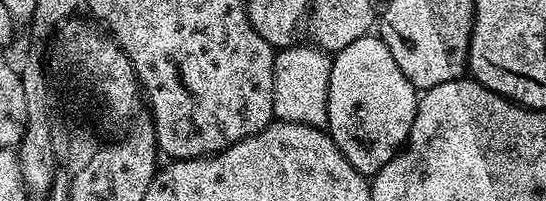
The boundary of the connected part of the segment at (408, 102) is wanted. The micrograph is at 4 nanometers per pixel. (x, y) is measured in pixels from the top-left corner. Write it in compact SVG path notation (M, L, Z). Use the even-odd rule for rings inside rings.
M367 35L348 43L333 54L328 83L328 119L325 128L340 147L344 159L370 179L379 173L406 143L412 123L416 119L420 93L400 71L392 51L381 37Z

